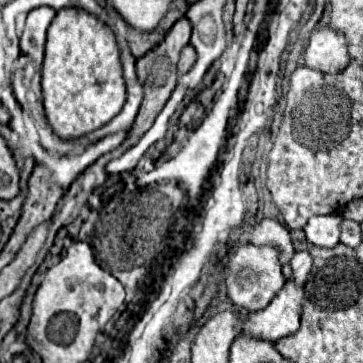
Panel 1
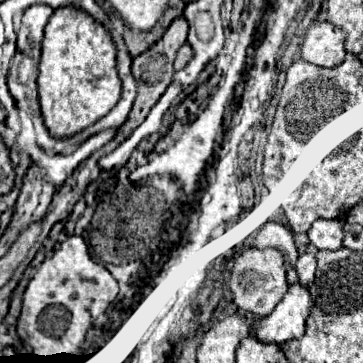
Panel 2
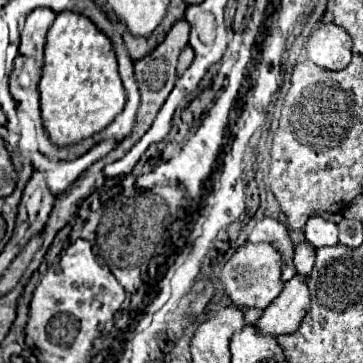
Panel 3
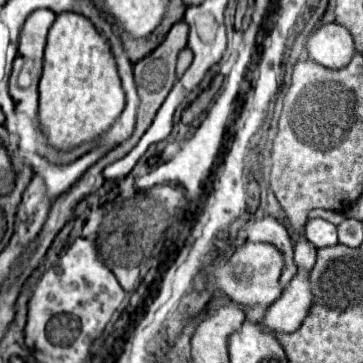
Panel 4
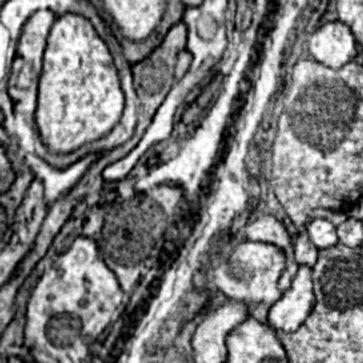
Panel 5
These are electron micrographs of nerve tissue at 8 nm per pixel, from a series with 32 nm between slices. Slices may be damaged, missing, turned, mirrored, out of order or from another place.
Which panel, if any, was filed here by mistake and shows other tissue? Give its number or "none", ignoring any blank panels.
none

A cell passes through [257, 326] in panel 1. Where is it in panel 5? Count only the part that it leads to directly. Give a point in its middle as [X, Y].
[294, 308]

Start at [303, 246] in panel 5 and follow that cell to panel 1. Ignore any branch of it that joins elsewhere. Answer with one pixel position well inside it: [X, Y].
[301, 263]

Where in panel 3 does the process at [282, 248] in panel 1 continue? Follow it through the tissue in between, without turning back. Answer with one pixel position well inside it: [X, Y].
[269, 230]

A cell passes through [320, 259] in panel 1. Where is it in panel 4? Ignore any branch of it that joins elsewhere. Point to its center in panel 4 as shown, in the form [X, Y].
[342, 338]

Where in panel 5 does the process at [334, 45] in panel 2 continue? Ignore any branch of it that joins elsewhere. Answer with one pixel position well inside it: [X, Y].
[334, 46]

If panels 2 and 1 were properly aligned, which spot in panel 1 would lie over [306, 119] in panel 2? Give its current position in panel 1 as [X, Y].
[313, 125]

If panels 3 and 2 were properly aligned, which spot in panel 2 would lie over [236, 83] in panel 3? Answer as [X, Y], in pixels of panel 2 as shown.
[232, 80]

